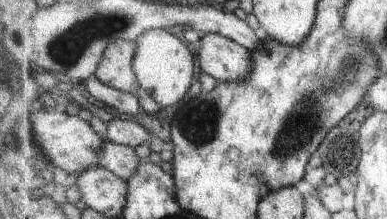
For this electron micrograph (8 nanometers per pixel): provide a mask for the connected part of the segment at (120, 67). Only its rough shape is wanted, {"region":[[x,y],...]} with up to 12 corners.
{"region":[[109,42],[96,76],[108,86],[136,94],[137,44]]}

